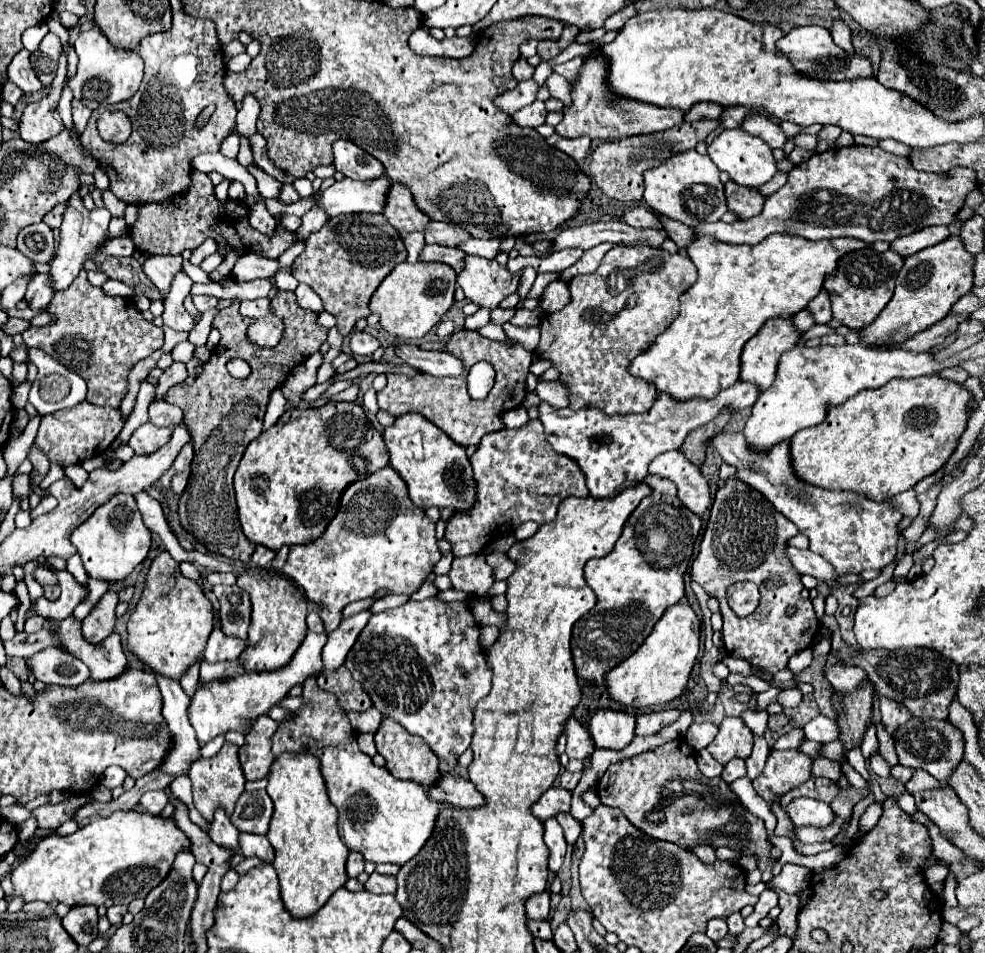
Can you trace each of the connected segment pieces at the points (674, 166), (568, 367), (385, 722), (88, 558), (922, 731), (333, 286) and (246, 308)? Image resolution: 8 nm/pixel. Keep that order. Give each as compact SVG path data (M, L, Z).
M695 149L673 155L663 165L645 173L645 205L689 227L715 223L727 211L723 183L719 181L719 169L707 155L699 155Z
M615 247L611 249L595 273L577 275L569 281L571 301L561 311L545 315L541 329L541 343L537 355L553 361L561 371L561 381L569 385L569 407L599 407L607 415L627 415L627 413L645 413L651 409L657 389L653 383L637 379L629 373L629 363L633 357L643 353L657 335L661 335L679 313L679 297L697 281L697 269L689 257L679 253L669 253L653 247Z
M383 715L381 725L375 733L375 745L377 745L377 753L383 755L385 759L385 767L399 779L409 779L415 783L421 783L425 787L433 785L435 779L439 779L439 759L437 755L433 755L433 751L429 751L429 745L415 735L409 735L405 731L405 727L401 727L397 721L389 719L389 715Z
M115 495L109 503L97 507L97 511L73 531L71 543L77 547L91 579L117 583L127 579L127 575L147 557L151 549L151 531L145 527L135 499L131 495Z
M909 719L909 723L903 723L897 729L897 735L893 735L895 751L899 757L899 763L913 769L925 769L939 781L947 781L953 767L963 759L963 733L953 727L949 721L921 721L921 719Z
M337 215L331 217L321 231L309 235L305 253L293 263L293 275L299 283L307 283L321 297L325 311L335 315L339 333L349 335L357 319L369 317L369 299L379 283L405 259L407 251L403 239L385 215Z
M271 299L241 301L241 315L251 317L253 325L247 327L249 343L257 347L277 347L283 335L283 321L271 311Z

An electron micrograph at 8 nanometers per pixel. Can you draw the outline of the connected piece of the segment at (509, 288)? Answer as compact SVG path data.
M467 255L463 269L457 275L457 285L463 289L465 297L469 297L479 307L495 309L517 289L519 277L519 273L511 273L495 259Z

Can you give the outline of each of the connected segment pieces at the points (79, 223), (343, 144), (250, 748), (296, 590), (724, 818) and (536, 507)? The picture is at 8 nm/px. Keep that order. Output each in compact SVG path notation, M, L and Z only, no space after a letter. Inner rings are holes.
M79 193L71 195L69 199L69 209L65 211L65 219L61 225L61 241L59 241L59 249L55 259L49 263L49 279L53 283L53 291L63 291L67 289L73 279L79 275L85 259L89 259L89 253L93 255L97 251L97 247L105 241L105 233L107 233L107 225L109 225L111 213L105 209L85 209Z
M345 139L333 143L333 157L335 157L333 161L335 169L349 179L365 181L365 179L377 179L385 173L383 165L377 159L373 159L373 155L369 155L367 151Z
M269 715L257 717L249 735L245 737L245 745L239 749L239 761L245 773L245 779L257 781L263 779L273 763L271 755L271 737L277 731L277 723Z
M249 569L237 575L237 585L251 597L251 627L249 627L249 647L241 655L245 671L273 671L291 661L299 649L307 625L305 617L309 613L309 603L301 587L277 571L269 569Z
M683 739L669 741L651 753L641 753L611 765L597 783L597 795L603 805L621 809L649 837L671 841L683 849L699 843L713 847L727 845L741 851L742 856L756 856L762 882L768 883L773 877L772 869L779 858L769 858L773 844L767 839L763 819L745 811L721 777L703 777L697 769L695 751Z
M531 419L519 429L485 435L471 455L471 467L477 479L477 507L473 511L453 513L445 529L445 539L455 557L481 553L499 535L515 531L525 521L535 521L537 525L551 523L563 499L589 495L585 477L577 465L549 447L539 419Z

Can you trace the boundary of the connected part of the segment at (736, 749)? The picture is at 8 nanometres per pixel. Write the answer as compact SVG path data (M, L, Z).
M725 717L723 723L719 725L717 737L707 745L707 751L713 755L717 763L725 765L735 757L747 759L751 755L751 747L753 747L753 733L741 721L741 717Z

